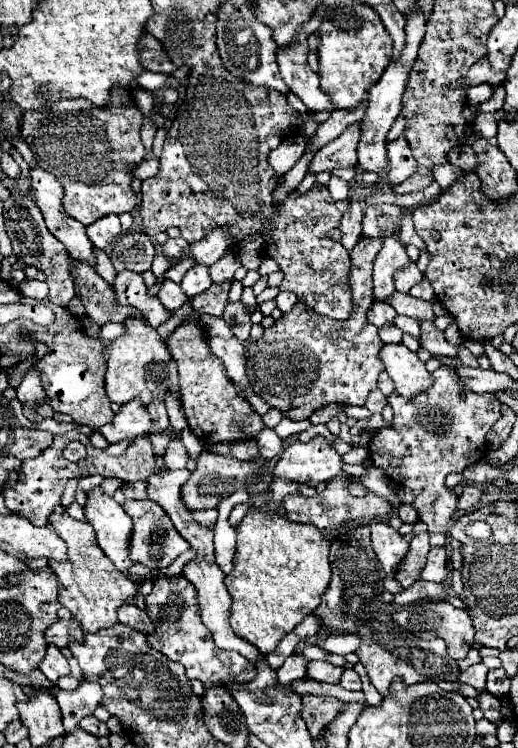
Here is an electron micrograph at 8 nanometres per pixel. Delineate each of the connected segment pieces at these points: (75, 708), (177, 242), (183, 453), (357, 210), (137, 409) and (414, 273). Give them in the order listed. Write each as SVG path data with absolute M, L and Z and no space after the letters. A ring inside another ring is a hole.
M81 681L75 691L57 691L55 699L63 713L65 731L75 729L83 717L91 715L97 709L101 697L101 685L95 685L93 681Z
M175 237L175 239L167 239L163 245L161 245L161 253L167 255L167 257L179 257L187 251L189 243L183 239L183 237Z
M175 439L175 441L169 443L169 447L167 447L167 451L165 451L165 459L167 459L165 465L167 465L169 469L183 469L183 467L187 465L189 453L187 453L185 445L183 445L179 439Z
M351 202L349 209L343 214L339 230L341 245L351 253L361 237L361 223L364 216L363 205L360 202Z
M129 401L119 409L113 421L103 425L99 431L109 443L119 443L123 439L147 435L151 431L151 417L147 413L147 407L139 405L139 401Z
M411 261L407 267L395 271L393 277L395 277L395 291L399 291L399 293L409 293L409 289L411 289L413 285L417 285L423 275L419 273L417 263Z

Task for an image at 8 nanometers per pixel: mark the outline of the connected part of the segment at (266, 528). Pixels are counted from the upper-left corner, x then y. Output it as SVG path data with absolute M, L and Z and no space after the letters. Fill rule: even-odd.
M247 511L245 519L237 525L239 551L235 557L235 569L225 577L227 591L231 595L229 625L241 639L253 643L261 653L271 653L277 643L303 621L305 615L317 609L321 595L331 579L329 565L329 539L315 525L299 525L287 521L275 511Z

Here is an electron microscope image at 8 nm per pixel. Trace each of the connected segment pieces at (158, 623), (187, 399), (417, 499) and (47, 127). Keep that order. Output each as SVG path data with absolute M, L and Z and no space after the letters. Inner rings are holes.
M183 575L155 577L153 591L145 597L145 611L151 617L155 631L147 635L147 643L159 649L171 661L179 661L189 679L199 679L207 685L225 685L227 681L249 683L255 679L257 669L243 655L221 651L215 647L211 633L199 617L199 603L195 601L195 587Z
M199 321L179 325L169 337L167 349L171 357L177 361L181 403L183 403L189 427L203 445L253 439L259 431L265 429L261 415L257 415L251 409L251 405L237 395L231 379L227 377L223 361L219 361L219 357L215 357L207 349L205 333Z
M439 367L433 373L433 385L431 389L425 389L415 397L415 401L405 401L405 397L399 397L399 393L393 393L389 397L389 405L395 411L395 417L391 425L379 429L373 439L371 439L371 461L373 465L381 467L385 475L397 485L403 485L411 489L414 495L414 505L418 512L418 518L427 523L429 535L431 535L431 545L446 545L447 529L449 521L457 509L457 495L445 485L445 477L449 473L463 473L465 467L477 463L479 459L485 457L487 451L487 433L491 425L501 417L501 403L495 399L493 393L473 393L469 391L457 377L453 367ZM441 469L445 469L445 475L441 477Z
M117 85L115 89L111 89L111 101L107 103L107 109L99 109L99 105L91 105L91 101L75 99L51 103L41 111L25 111L21 133L29 149L33 151L37 165L45 171L51 171L63 185L63 209L67 211L67 215L87 227L109 213L131 213L139 205L139 197L131 191L131 169L145 157L145 147L139 135L141 121L143 113L137 109L131 89L119 89Z

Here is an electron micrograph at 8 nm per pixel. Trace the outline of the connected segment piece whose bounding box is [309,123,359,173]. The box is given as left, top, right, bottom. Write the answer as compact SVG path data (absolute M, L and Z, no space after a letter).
M359 123L347 127L343 135L331 141L331 145L325 145L323 149L319 149L309 165L309 171L321 173L335 167L353 167L353 155L355 155L357 143L359 143Z

